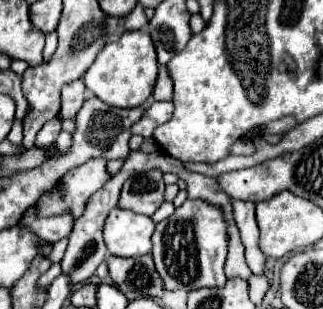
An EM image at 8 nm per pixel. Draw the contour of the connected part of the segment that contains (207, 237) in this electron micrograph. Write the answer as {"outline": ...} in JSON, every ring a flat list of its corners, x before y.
{"outline":[[188,198,180,208,176,208,170,218,156,224,152,242,152,258,166,290,194,290,226,284,226,222,222,220,222,212,218,212,214,206]]}

